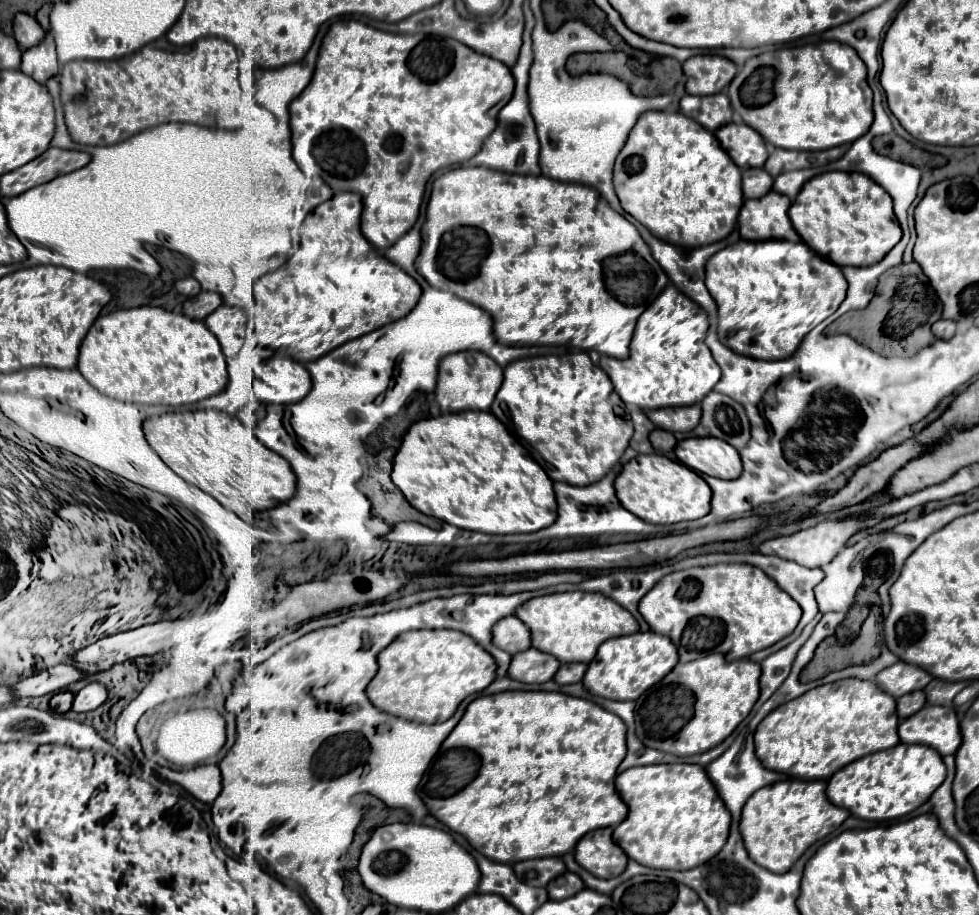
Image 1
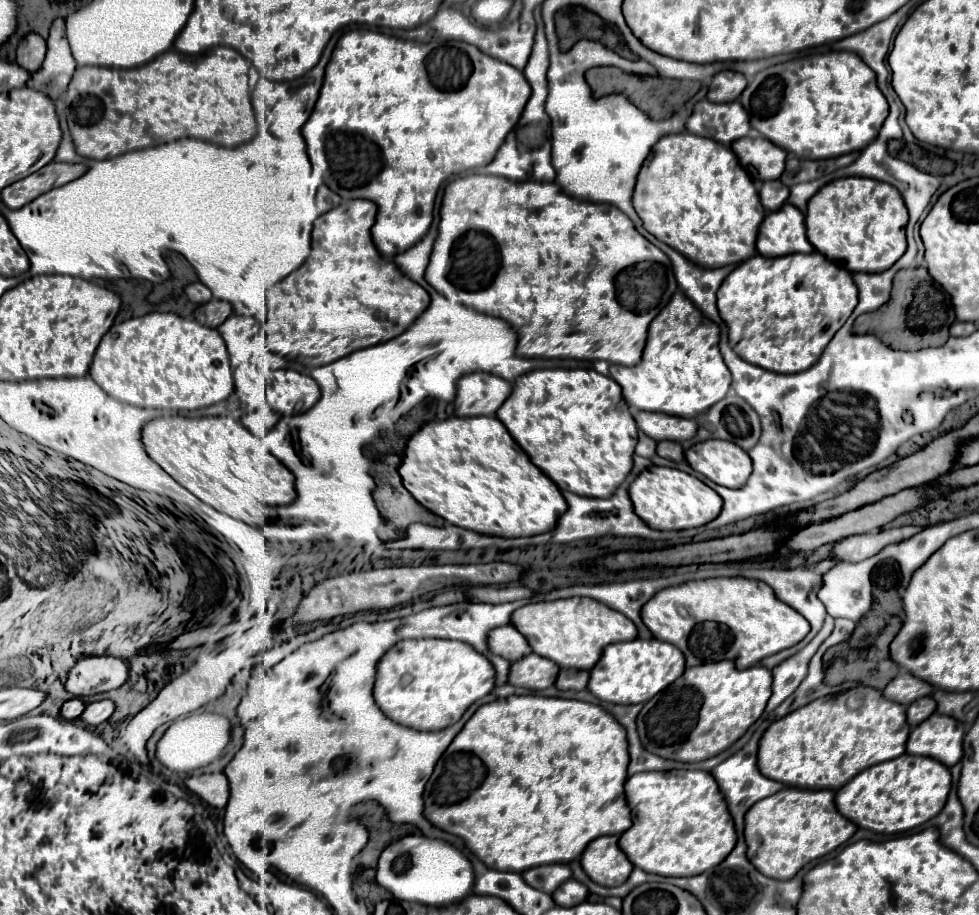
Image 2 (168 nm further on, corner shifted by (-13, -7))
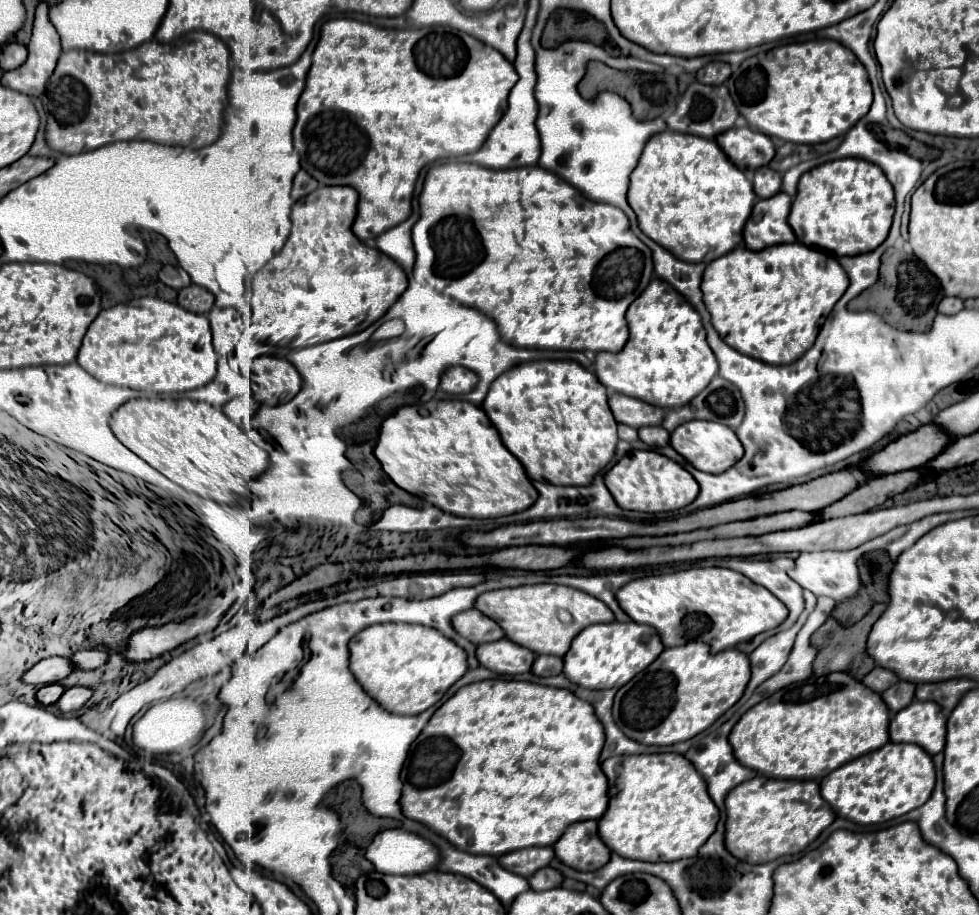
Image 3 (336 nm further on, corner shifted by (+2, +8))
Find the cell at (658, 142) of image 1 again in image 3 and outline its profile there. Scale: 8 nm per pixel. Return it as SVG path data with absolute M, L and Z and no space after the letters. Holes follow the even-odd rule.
M663 131L647 141L639 163L631 173L629 205L637 215L641 231L655 243L663 245L683 261L709 263L743 243L743 225L755 205L755 193L751 181L729 161L729 157L725 157L715 139Z

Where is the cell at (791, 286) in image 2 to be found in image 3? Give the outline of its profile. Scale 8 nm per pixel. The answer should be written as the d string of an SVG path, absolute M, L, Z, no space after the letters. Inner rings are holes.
M793 243L761 251L733 249L705 267L701 291L713 327L729 347L769 365L787 365L815 343L821 325L847 285L847 273L837 259Z

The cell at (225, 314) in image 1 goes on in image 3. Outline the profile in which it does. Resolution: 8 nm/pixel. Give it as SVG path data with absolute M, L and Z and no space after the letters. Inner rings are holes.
M213 307L209 313L209 323L211 323L211 333L213 333L213 347L217 351L217 355L227 355L229 351L233 351L233 347L237 345L243 329L245 329L245 321L239 309L233 307Z

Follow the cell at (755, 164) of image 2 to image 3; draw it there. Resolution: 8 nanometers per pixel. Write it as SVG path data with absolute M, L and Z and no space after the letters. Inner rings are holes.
M749 127L727 129L725 133L717 135L717 143L725 155L743 171L755 171L767 165L775 155L771 137Z

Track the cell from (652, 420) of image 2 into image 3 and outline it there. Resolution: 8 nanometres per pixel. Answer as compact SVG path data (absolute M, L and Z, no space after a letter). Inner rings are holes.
M621 393L609 395L609 405L619 423L629 427L645 427L645 425L661 425L663 423L663 409L655 405L645 405L645 401L637 401L635 397L625 397Z

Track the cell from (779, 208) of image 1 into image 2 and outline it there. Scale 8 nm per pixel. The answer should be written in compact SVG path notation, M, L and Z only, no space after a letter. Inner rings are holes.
M784 204L784 208L770 212L760 226L756 250L766 258L792 252L814 252L804 236L804 214L792 204Z

